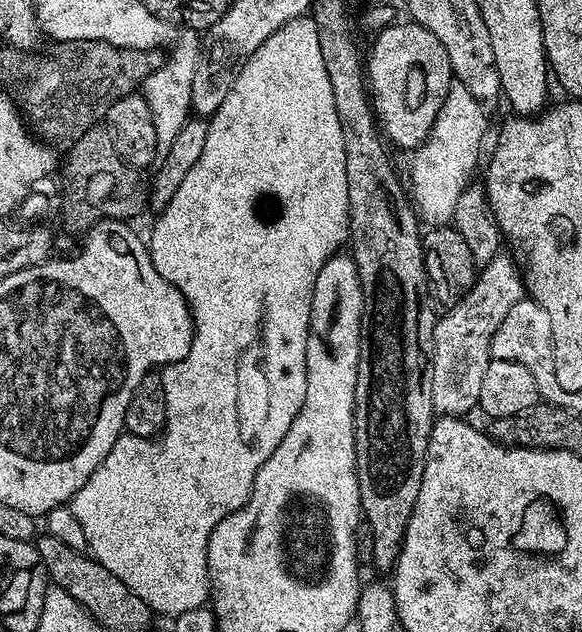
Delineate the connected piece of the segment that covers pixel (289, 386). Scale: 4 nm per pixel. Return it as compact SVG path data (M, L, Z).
M304 16L285 24L253 56L247 59L244 66L238 67L235 83L231 85L229 96L225 96L225 104L217 108L215 114L210 115L207 122L207 135L205 136L205 149L201 152L201 160L189 168L181 188L177 188L173 200L158 213L159 218L149 237L149 249L153 268L161 272L161 276L169 284L173 284L187 297L187 305L191 307L191 316L195 319L195 339L191 341L189 356L180 362L172 362L162 371L161 377L165 388L165 412L167 424L158 440L142 438L136 434L122 433L113 444L109 456L101 460L97 472L85 480L85 484L75 493L69 505L85 531L87 550L93 555L96 562L103 565L122 584L127 585L140 600L156 615L168 614L174 616L181 612L193 612L193 608L208 605L211 597L211 577L207 567L206 554L159 554L159 546L151 546L151 542L159 542L159 530L155 530L155 522L147 526L147 510L151 506L159 506L159 498L151 502L151 490L147 490L147 474L143 470L151 470L151 466L143 466L143 458L153 454L156 458L170 454L191 454L195 466L203 462L203 470L215 470L211 478L219 478L219 514L229 516L237 512L249 500L253 480L265 462L284 440L297 412L305 400L307 387L307 369L305 368L305 348L308 347L308 332L311 330L311 301L313 288L317 284L317 276L321 268L334 255L340 253L348 245L351 228L351 209L349 208L349 184L345 172L345 140L341 132L341 120L337 120L337 104L333 100L333 84L329 84L329 72L325 72L325 60L321 56L319 43L319 26L314 17Z

